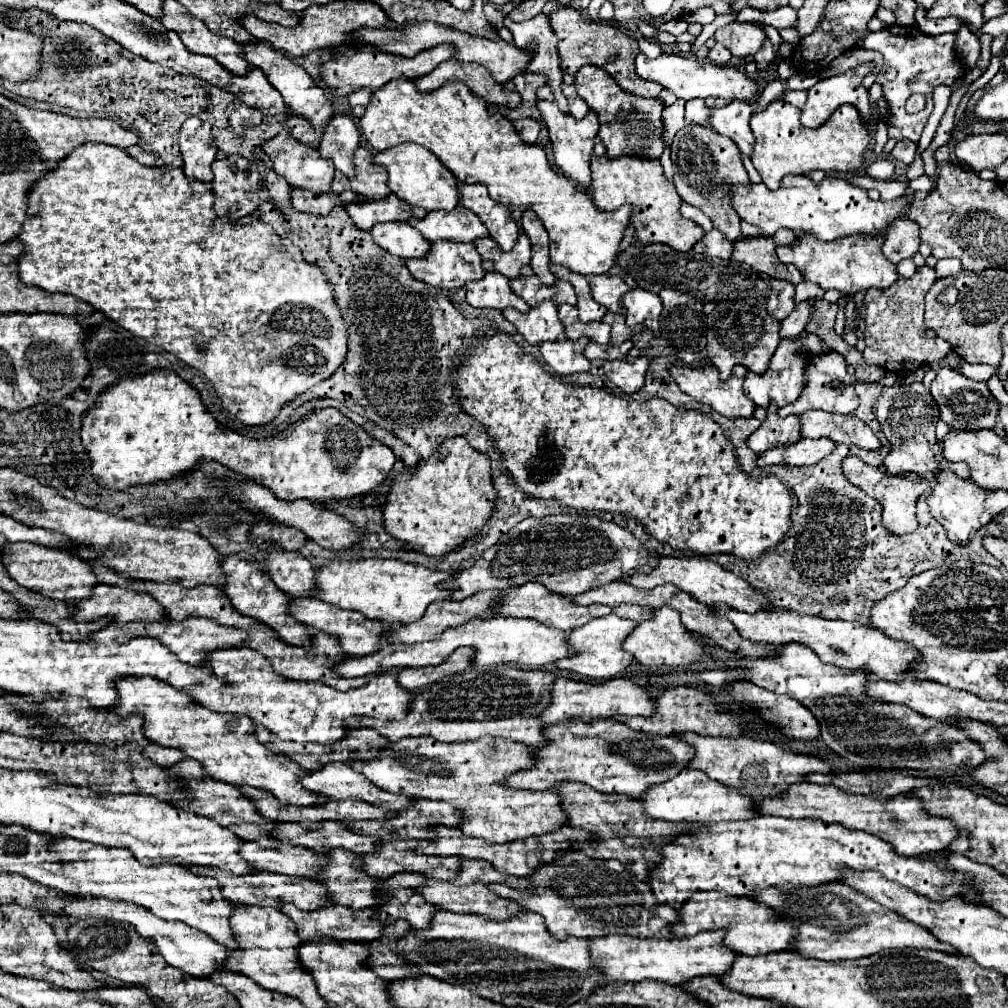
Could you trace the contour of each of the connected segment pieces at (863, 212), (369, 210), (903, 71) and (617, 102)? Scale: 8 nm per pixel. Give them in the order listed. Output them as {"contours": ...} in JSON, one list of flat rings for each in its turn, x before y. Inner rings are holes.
{"contours":[[[786,175,780,189,770,191,764,183,732,185,730,201,740,219,758,225,766,235,774,235,780,227,792,229,796,233,812,233,822,241,832,241,836,237,846,237,852,233,882,233,908,205,908,197,898,197,890,203,872,201,864,189,852,187,840,177,828,175,826,181,814,183,806,175]],[[384,197,384,199,374,199,374,201,360,201,360,203,348,203,346,213,352,217,358,229,370,231,376,223,386,223,386,221,408,221,412,217,412,207,404,205,398,197]],[[890,25,890,27,884,27,882,31,872,31,862,39,862,49,880,51,884,55,884,69,894,67,898,71,894,81,886,81,884,71,880,71,876,77,876,83,882,85,884,99,888,103,888,119,886,119,888,137,892,137,896,141,908,139,908,141,918,143,922,129,924,129,924,125,932,113,934,87,938,87,938,85,954,87,956,79,966,75,966,65,962,65,962,61,956,57,954,41,956,41,954,33,942,33,942,35,930,37,930,35,920,33,914,27,910,29,910,27,902,27,902,25],[912,93,924,93,928,99,926,109,920,111,918,115,908,115,904,109,904,103],[890,115,892,115,892,119,890,119]],[[584,65,576,73,574,87,578,95,586,101,586,105,596,111,600,129,598,137,606,145,608,157,622,157,622,155,636,155,636,157,646,157,646,159,658,159,664,151,664,141,662,141,662,111,664,105,660,99,646,99,646,97,636,97,630,93,624,93,618,83,604,73,602,67,596,65]]]}

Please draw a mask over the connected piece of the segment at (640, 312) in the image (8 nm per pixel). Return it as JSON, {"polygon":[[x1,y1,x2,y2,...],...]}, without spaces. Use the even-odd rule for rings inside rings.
{"polygon":[[632,289,622,297,626,307,626,325,644,325,652,333,660,331,660,311,662,301,656,293,644,289]]}

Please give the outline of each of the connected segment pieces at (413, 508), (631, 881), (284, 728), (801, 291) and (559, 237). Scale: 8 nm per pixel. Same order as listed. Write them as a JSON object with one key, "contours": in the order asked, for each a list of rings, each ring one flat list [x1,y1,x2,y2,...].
{"contours":[[[452,437,444,441,444,445,440,445,440,449,428,459,428,463,418,465,412,475,406,469,398,471,398,477,384,505,384,525,392,537,410,543,414,551,424,555,444,555,448,551,456,551,466,541,474,539,476,533,480,533,494,511,496,495,498,493,492,485,490,459,484,453,476,451,464,437]],[[580,851,562,853,556,865,536,869,536,891,510,891,504,885,492,885,502,897,512,897,518,905,540,913,546,919,548,931,556,939,568,937,606,937,612,933,630,937,672,939,670,927,680,921,680,913,658,903,648,883,636,877,626,877,626,867,620,861,590,859]],[[220,649,212,653,212,661,208,661,208,665,216,673,224,675,226,685,216,689,208,685,194,685,192,689,184,689,186,693,192,693,192,697,196,697,196,701,210,711,246,715,256,725,262,725,286,741,336,743,346,737,346,719,366,715,374,719,398,721,408,715,414,701,414,695,400,687,398,677,392,673,372,677,368,685,342,693,318,681,290,681,276,675,270,662,254,649]],[[803,281,802,283,795,286,794,300,796,303,806,301,811,298,823,298,825,291,816,284,810,281]],[[394,79,386,87,374,91,366,115,360,119,360,127,368,143,376,151,386,151,400,143,418,143,432,151,444,167,448,167,456,179,464,183,482,183,488,187,490,197,496,203,506,205,512,213,522,213,532,209,544,223,549,236,549,255,552,263,560,263,580,275,604,275,616,263,620,253,620,241,630,225,632,205,622,205,614,211,598,211,592,199,576,189,576,183,562,173,556,173,546,157,544,147,530,145,520,139,514,125,500,113,490,115,484,99,474,97,474,93,464,87,464,83,446,83,432,93,418,93,414,81]]]}

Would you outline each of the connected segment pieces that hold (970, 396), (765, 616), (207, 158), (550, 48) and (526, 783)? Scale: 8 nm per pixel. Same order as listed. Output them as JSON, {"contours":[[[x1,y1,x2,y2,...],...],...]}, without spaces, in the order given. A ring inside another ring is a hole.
{"contours":[[[942,367,936,371,936,379,932,381,930,391,940,409,940,419,946,421,952,429,992,429,994,427,1000,403,992,397,986,383,972,381,950,367]],[[716,609,720,617,728,617,738,633,756,643,768,643,768,645,786,645,786,643,800,643,810,647,820,661,844,667,844,669,858,669,868,667,872,671,872,679,884,679,884,681,898,681,904,673,912,671,912,663,920,661,918,649,912,645,906,645,904,641,896,641,886,637,874,627,864,627,860,623,848,623,848,621,830,621,822,617,808,617,806,613,792,613,786,609,770,609,768,613,740,613,736,609]],[[198,117,186,119,180,129,180,153,184,159,184,173,190,181,210,183,214,179,210,165,216,159,216,151,212,125]],[[510,13,504,15,504,25,514,35,516,47,528,47,532,49,532,59,528,63,530,73,540,73,548,79,548,85,554,93,554,99,558,107,566,113,568,103,566,97,560,91,562,83,562,71,560,71,560,59,558,59,558,39,550,27,550,21,544,13,528,19,528,21,512,21]],[[600,719,592,725,584,725,582,721,564,721,564,725,546,727,546,737,548,747,536,749,536,765,532,769,514,773,514,777,510,777,504,785,530,791,546,791,558,785,560,781,578,781,594,787,600,793,624,793,630,797,640,797,640,793,646,793,652,785,660,785,676,777,692,761,694,755,694,747,678,737,662,737,634,731,616,719]]]}

